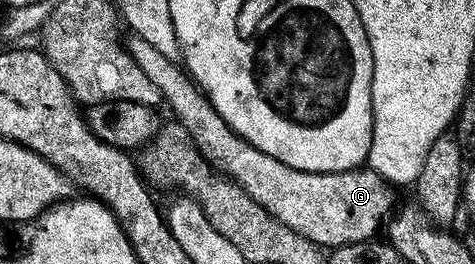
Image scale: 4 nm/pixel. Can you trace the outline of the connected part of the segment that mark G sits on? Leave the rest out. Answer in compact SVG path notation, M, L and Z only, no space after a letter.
M130 36L127 42L127 50L145 77L153 83L160 98L165 99L172 113L174 120L185 127L187 134L193 139L194 145L201 151L202 157L216 170L226 174L232 181L235 181L273 219L283 221L289 231L297 231L305 239L309 239L320 247L334 247L336 245L348 245L358 241L369 241L376 236L375 233L384 228L389 214L392 212L391 205L392 186L384 180L379 173L374 173L370 167L358 169L347 169L343 173L310 173L289 167L281 163L281 159L273 159L273 155L265 155L265 151L259 151L243 137L237 136L227 123L221 119L219 113L211 105L211 101L204 96L203 92L191 80L190 74L176 61L166 59L161 51L155 50L149 43L137 36Z

